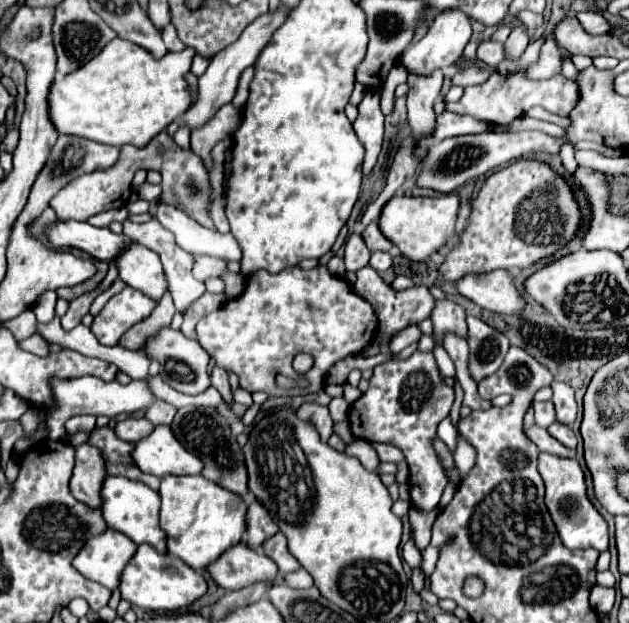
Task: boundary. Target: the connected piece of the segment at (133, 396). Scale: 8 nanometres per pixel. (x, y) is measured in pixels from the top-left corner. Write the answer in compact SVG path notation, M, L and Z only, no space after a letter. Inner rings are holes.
M57 377L49 379L49 387L53 389L53 405L49 407L45 421L47 421L47 429L49 429L49 439L61 439L65 437L65 421L69 417L75 415L107 415L107 417L115 417L119 413L131 413L137 411L141 407L149 407L155 397L149 391L145 381L131 381L129 385L121 385L119 381L101 381L99 377L77 377L77 379L69 379L69 381L61 381Z

